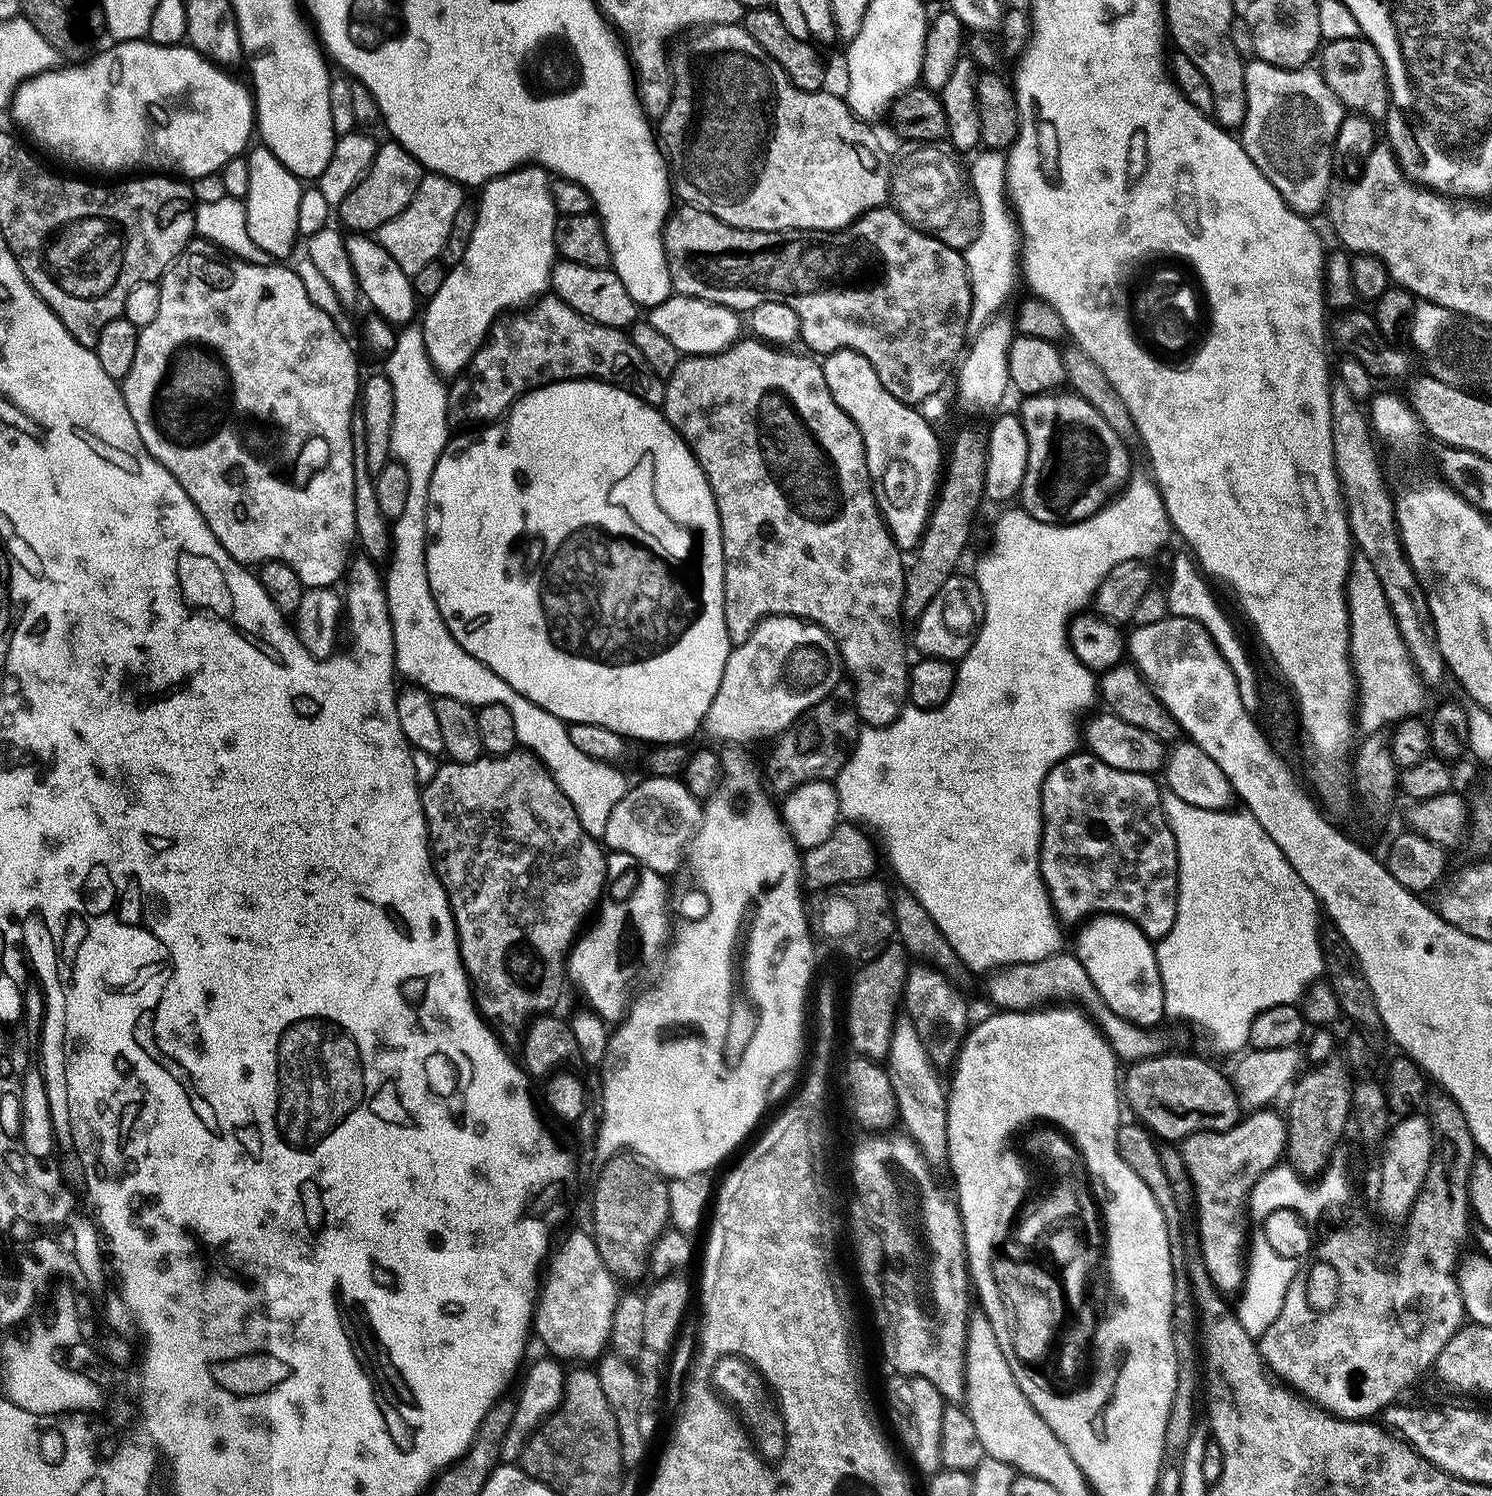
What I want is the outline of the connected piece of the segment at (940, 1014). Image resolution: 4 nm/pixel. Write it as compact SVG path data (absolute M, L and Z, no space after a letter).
M920 962L909 967L908 983L904 986L902 1002L906 1007L907 1015L916 1025L932 1063L940 1070L951 1069L955 1065L964 1046L964 1039L970 1031L968 1004L964 1001L963 994L952 984L955 983L943 972L939 972L931 964Z

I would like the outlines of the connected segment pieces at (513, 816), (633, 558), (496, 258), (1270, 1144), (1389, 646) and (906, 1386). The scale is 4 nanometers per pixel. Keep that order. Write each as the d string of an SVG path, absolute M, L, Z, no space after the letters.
M513 750L506 756L481 758L472 764L444 762L444 765L437 770L436 777L429 784L423 785L422 795L424 797L424 817L428 823L428 847L432 850L432 863L436 866L436 877L440 879L442 886L448 892L448 901L452 907L454 922L458 930L462 962L470 964L470 970L476 970L480 966L504 966L506 976L516 986L520 986L526 994L530 994L530 1014L524 1018L526 1022L522 1022L522 1024L530 1025L537 1017L551 1013L554 1009L552 1007L564 996L568 957L582 929L589 923L588 915L591 912L593 915L599 909L606 895L606 885L610 880L609 853L601 841L586 834L574 806L564 797L555 778L540 763L539 759L527 750Z
M567 380L561 384L546 384L543 388L537 388L535 392L529 392L522 399L517 400L512 406L512 411L503 417L502 422L493 423L485 427L480 440L470 445L461 456L445 454L434 470L433 482L429 490L428 532L430 543L427 545L427 563L429 586L434 602L441 612L446 627L454 640L469 653L470 656L484 663L499 678L505 680L518 694L526 697L530 702L536 703L542 710L558 717L564 724L590 724L602 726L611 732L617 732L619 736L632 740L645 740L648 746L659 745L683 745L697 731L701 731L703 722L708 716L710 706L718 694L722 684L722 674L726 670L726 662L730 658L734 647L732 639L728 636L728 623L726 622L726 610L724 609L724 535L720 525L720 515L714 494L710 490L710 482L702 470L702 466L696 461L696 456L688 448L687 442L679 435L674 426L664 417L659 407L642 402L634 394L627 392L625 388L617 388L614 384L605 384L603 380Z
M525 166L499 180L491 181L483 189L484 201L478 204L479 216L477 226L470 232L472 241L464 252L464 264L449 271L444 277L442 290L427 301L426 306L432 310L432 316L423 313L422 329L429 358L441 377L456 378L467 369L476 357L492 325L501 316L513 310L523 309L539 301L549 291L552 283L552 270L558 260L556 230L558 213L552 201L550 176L539 166Z
M1259 1109L1226 1132L1199 1132L1181 1143L1188 1175L1195 1188L1198 1234L1203 1269L1221 1295L1237 1295L1244 1287L1246 1254L1240 1250L1236 1226L1257 1182L1285 1159L1288 1147L1287 1119L1275 1109Z
M1360 558L1353 563L1346 599L1350 613L1350 640L1354 645L1351 658L1358 681L1359 723L1361 720L1371 733L1380 727L1419 717L1424 708L1426 688L1412 664L1407 646L1403 644L1384 587L1368 559Z
M893 1375L893 1380L888 1384L888 1404L897 1408L896 1428L916 1463L920 1472L935 1474L944 1468L942 1462L942 1414L946 1401L938 1386L934 1382L926 1382L926 1378L917 1376Z

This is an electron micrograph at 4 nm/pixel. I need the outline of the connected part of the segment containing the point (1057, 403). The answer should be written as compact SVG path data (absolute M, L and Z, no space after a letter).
M1075 394L1064 395L1030 396L1018 409L1028 439L1028 465L1019 499L1024 500L1023 510L1038 522L1054 525L1078 524L1096 516L1124 491L1133 475L1130 449L1110 430L1110 422L1088 400Z

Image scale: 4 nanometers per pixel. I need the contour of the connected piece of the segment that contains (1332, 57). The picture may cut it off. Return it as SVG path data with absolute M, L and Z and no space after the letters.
M1363 38L1325 43L1318 56L1318 68L1326 86L1330 86L1349 113L1368 116L1377 122L1387 121L1388 109L1392 106L1392 98L1388 95L1388 75L1372 43Z

